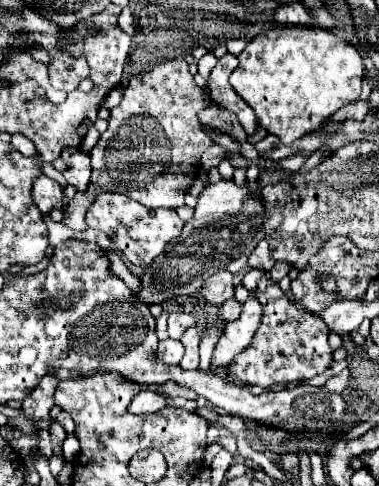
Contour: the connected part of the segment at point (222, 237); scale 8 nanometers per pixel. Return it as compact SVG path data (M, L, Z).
M231 180L209 184L199 196L195 216L183 226L171 252L163 252L153 260L153 266L143 274L143 288L135 296L145 304L161 304L175 296L199 294L203 280L217 270L225 268L233 274L241 272L247 266L247 256L265 238L263 222L263 200L253 198L247 186L239 188Z

